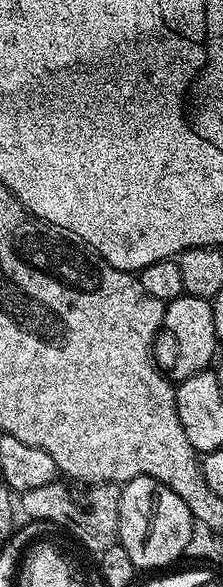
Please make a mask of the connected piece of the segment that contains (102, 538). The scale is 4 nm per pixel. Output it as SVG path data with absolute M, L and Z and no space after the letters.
M57 479L46 487L34 487L34 491L19 494L18 505L24 508L24 513L32 521L53 521L64 529L69 529L93 554L99 555L108 545L117 544L120 535L118 523L118 507L120 506L121 486L116 483L100 483L88 497L88 509L83 509L76 502L76 497L63 485L63 480Z

